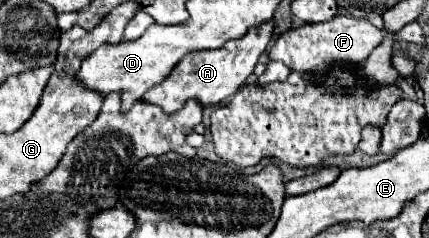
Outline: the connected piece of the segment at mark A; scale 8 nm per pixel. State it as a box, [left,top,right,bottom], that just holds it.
[141,21,273,113]

